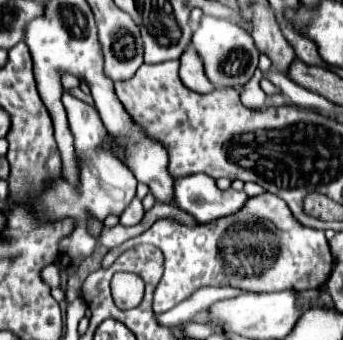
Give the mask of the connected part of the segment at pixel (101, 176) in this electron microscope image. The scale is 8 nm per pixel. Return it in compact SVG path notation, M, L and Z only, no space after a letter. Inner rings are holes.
M64 94L62 104L68 112L70 130L74 134L74 146L80 156L80 188L72 188L64 180L64 176L60 176L60 178L54 178L50 182L48 190L44 190L42 196L38 196L32 202L34 202L34 210L40 218L48 218L48 220L58 220L64 216L76 218L76 230L60 242L60 252L68 254L70 258L77 256L86 258L96 247L96 240L86 232L86 214L90 212L98 220L104 220L110 214L120 216L128 208L132 198L136 196L138 180L110 150L104 150L100 146L106 136L106 128L102 126L102 120L100 120L98 112L94 110L94 106L74 98L72 94Z

